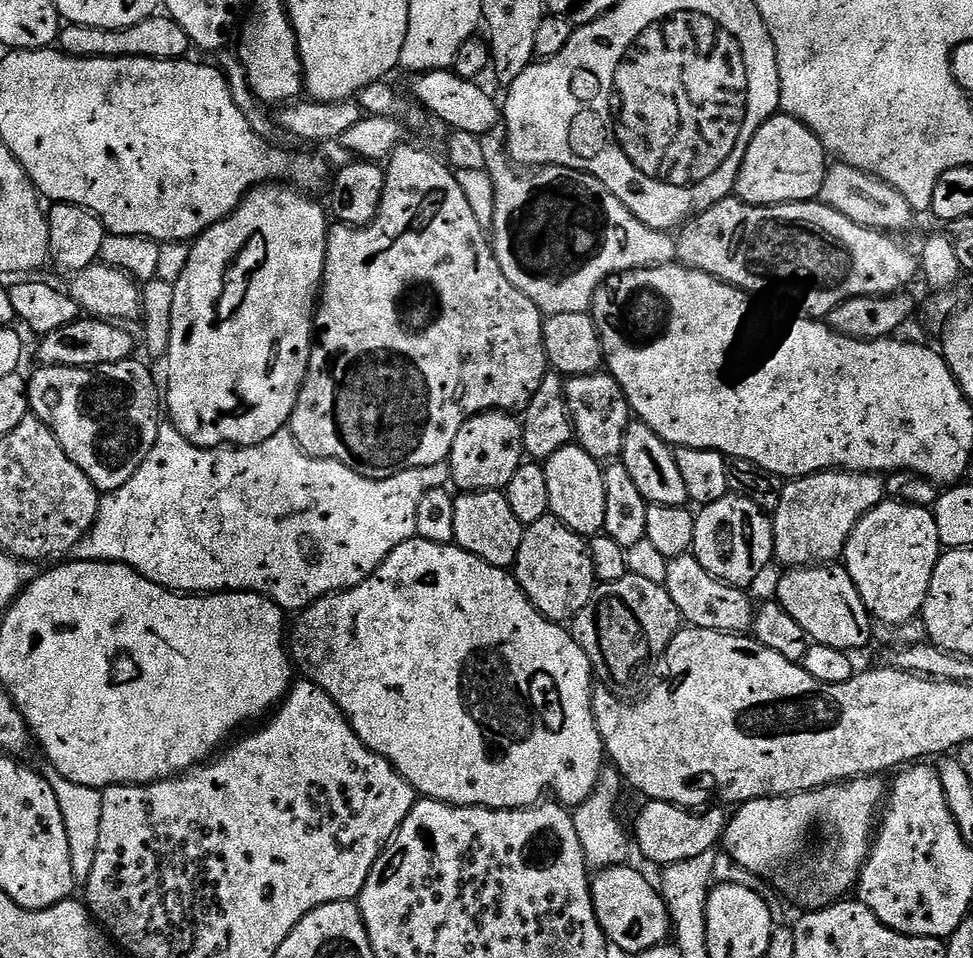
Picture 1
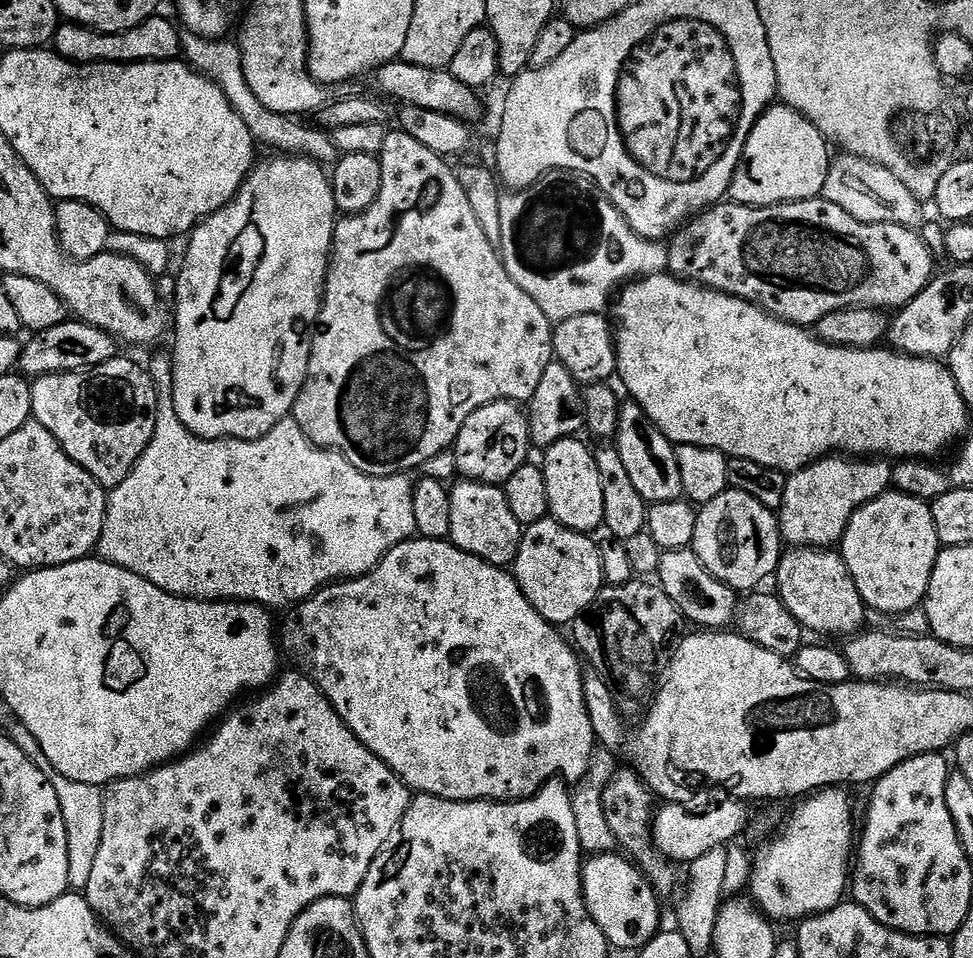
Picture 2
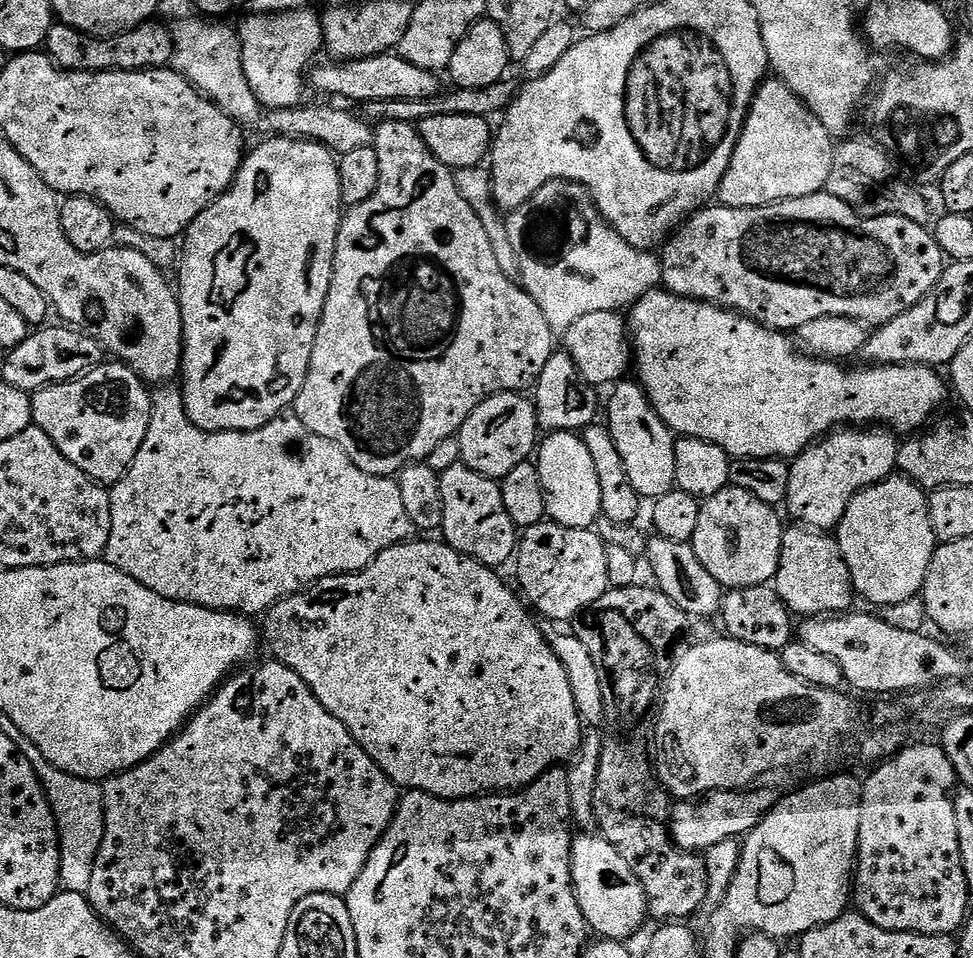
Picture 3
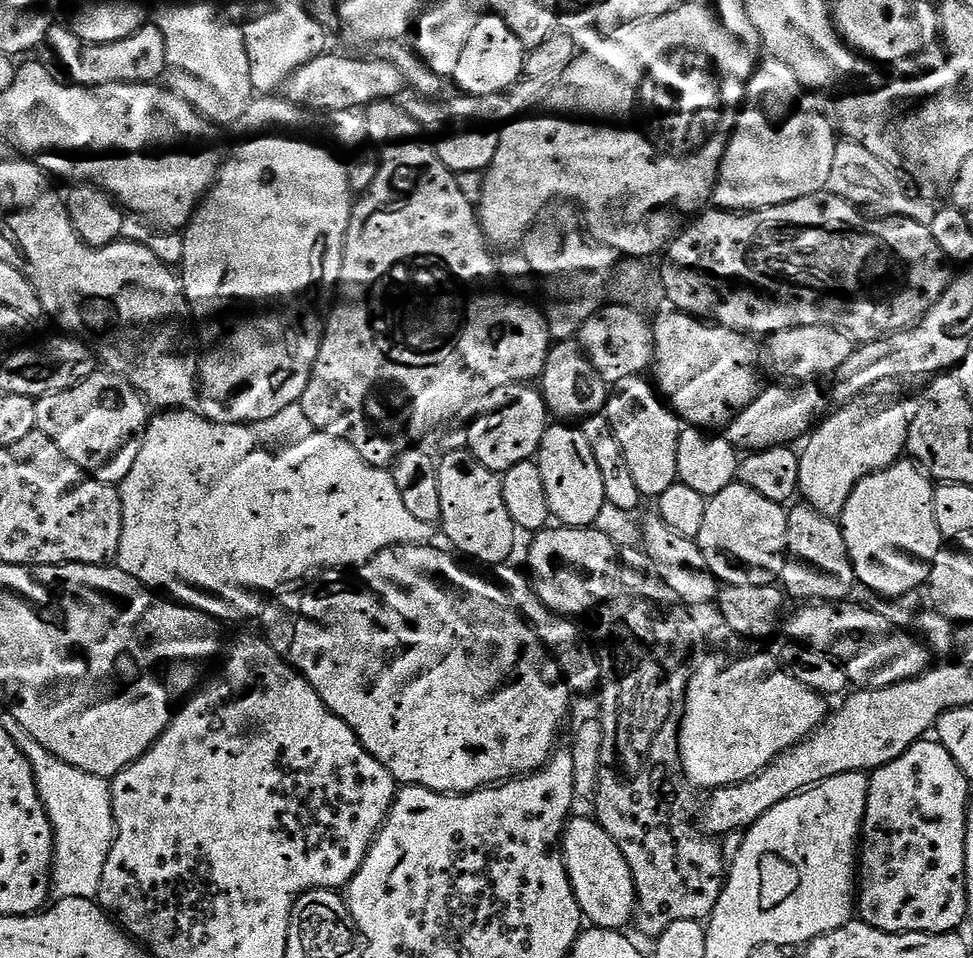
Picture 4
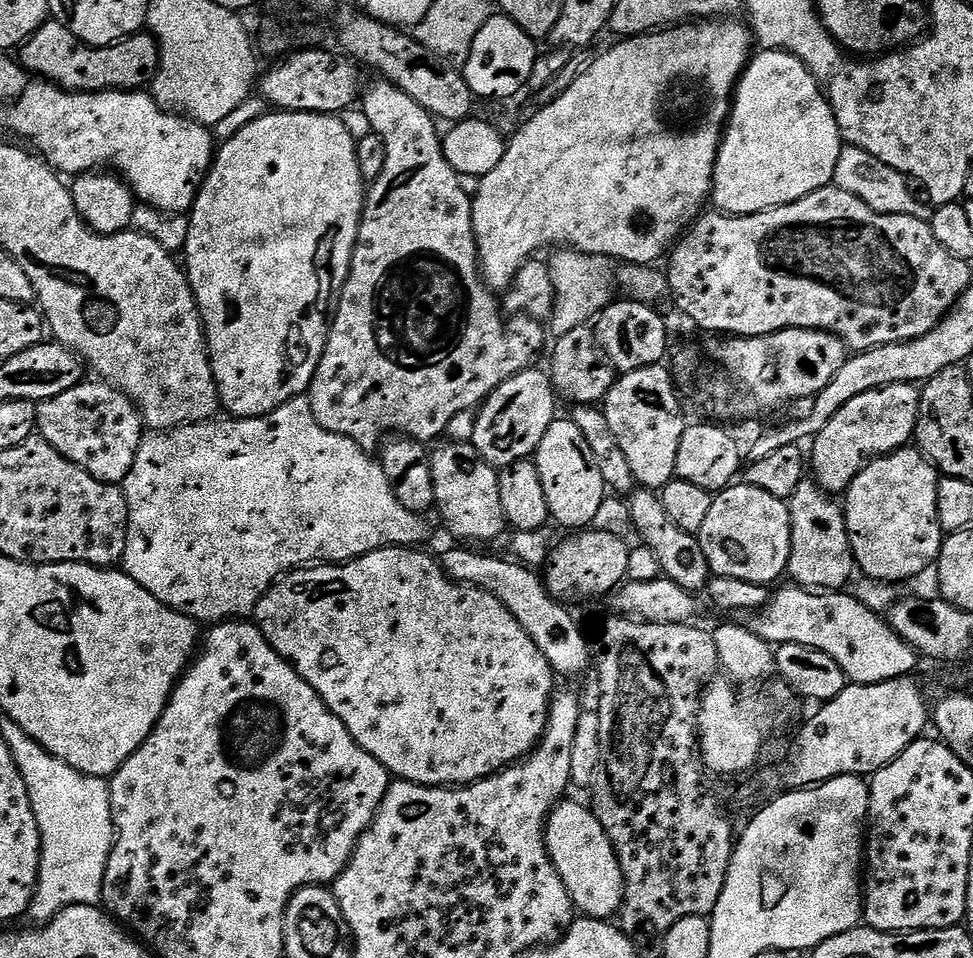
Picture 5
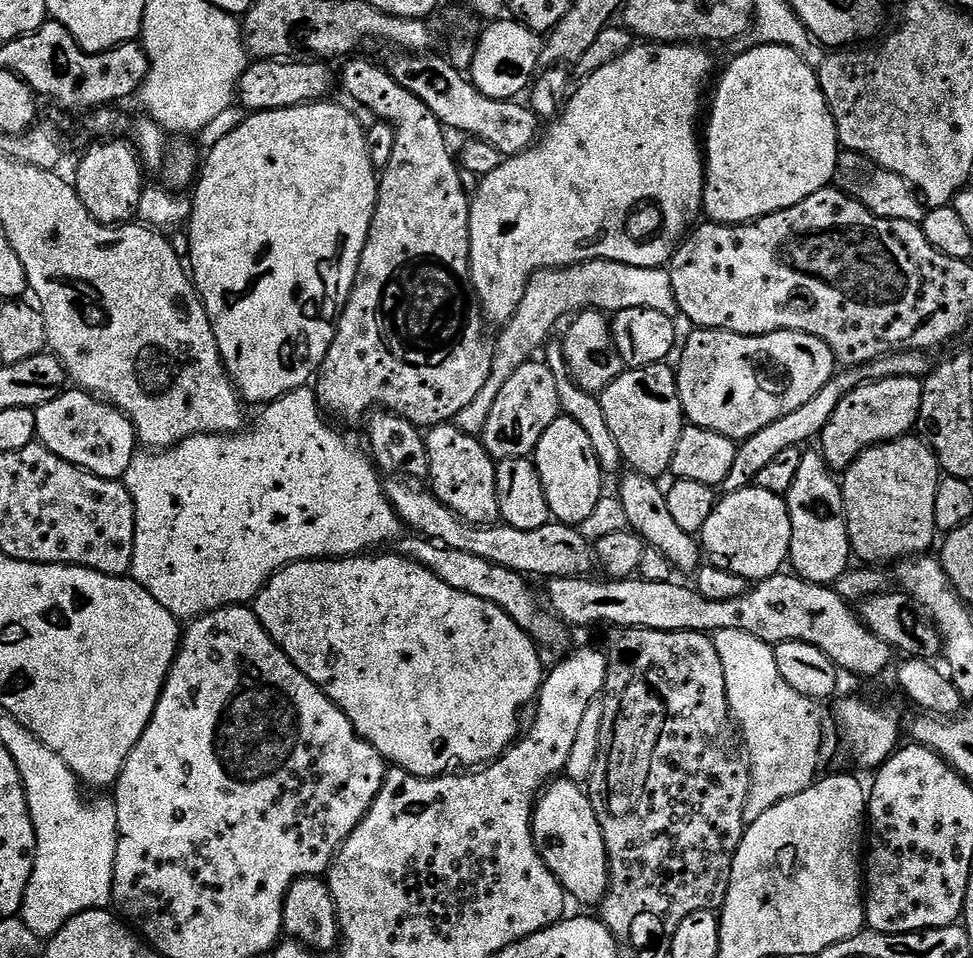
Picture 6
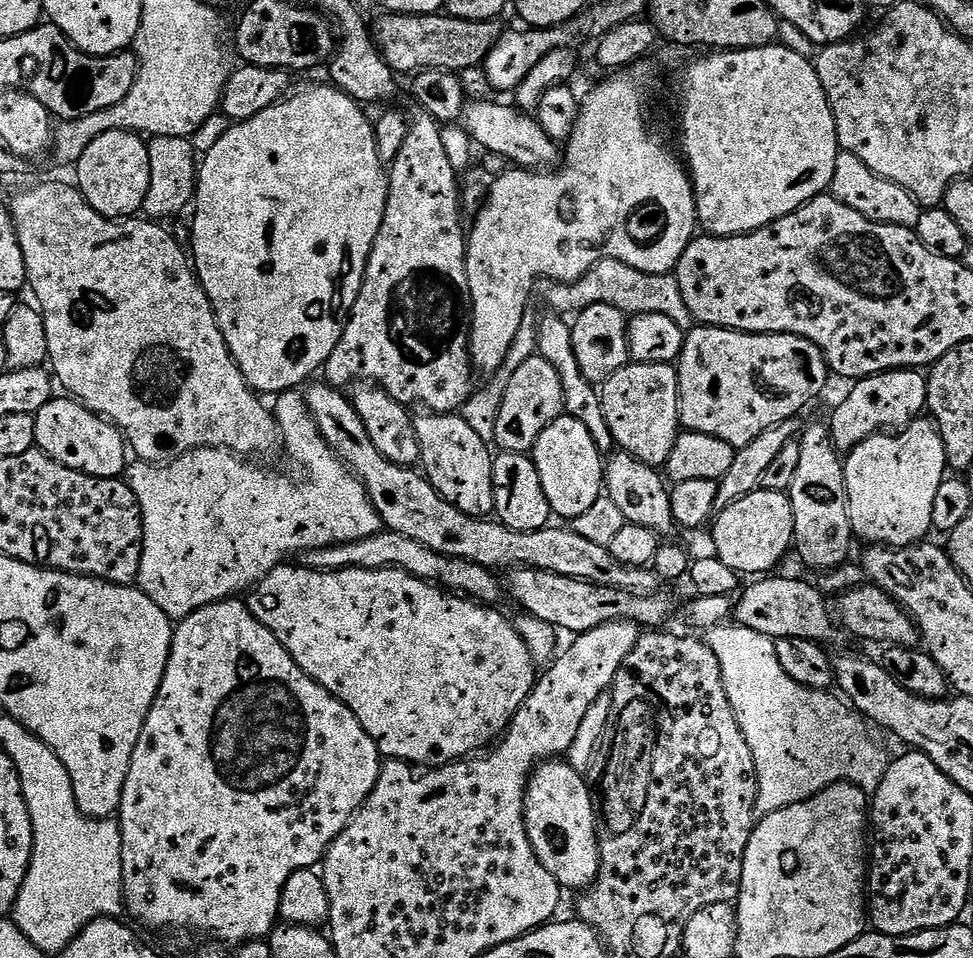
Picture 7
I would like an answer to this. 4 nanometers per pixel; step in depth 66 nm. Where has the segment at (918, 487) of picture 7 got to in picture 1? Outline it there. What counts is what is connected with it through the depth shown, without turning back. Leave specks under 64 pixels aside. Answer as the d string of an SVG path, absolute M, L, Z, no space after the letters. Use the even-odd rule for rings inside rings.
M885 499L877 508L871 508L854 526L844 547L842 564L850 578L854 578L854 586L873 621L880 623L881 620L880 624L884 626L899 626L917 619L923 613L928 602L932 571L941 555L942 545L935 515L919 504L902 504L899 500Z

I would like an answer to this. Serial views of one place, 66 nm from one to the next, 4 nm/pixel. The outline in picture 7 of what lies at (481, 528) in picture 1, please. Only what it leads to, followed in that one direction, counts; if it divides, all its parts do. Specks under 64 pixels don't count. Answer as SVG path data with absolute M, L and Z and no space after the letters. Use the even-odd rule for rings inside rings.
M417 415L414 423L423 475L428 477L436 493L446 502L450 502L450 506L462 510L462 514L481 518L491 517L496 507L492 481L494 452L489 441L478 438L471 426L466 426L463 415L420 415L424 416Z

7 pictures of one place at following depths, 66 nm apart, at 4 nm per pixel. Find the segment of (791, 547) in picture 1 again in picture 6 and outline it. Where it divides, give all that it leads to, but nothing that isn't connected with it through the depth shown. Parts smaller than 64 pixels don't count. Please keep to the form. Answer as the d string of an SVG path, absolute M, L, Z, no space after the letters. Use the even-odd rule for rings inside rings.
M918 376L869 380L847 392L818 437L818 451L828 467L833 473L843 473L867 448L909 435L917 427L923 393L924 381Z

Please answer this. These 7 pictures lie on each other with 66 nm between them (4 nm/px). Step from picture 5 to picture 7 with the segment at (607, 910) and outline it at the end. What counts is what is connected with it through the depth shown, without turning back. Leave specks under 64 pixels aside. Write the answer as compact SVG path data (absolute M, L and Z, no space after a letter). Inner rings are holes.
M549 762L536 769L524 795L524 825L534 854L564 890L587 889L600 872L598 812L584 779L566 762Z

